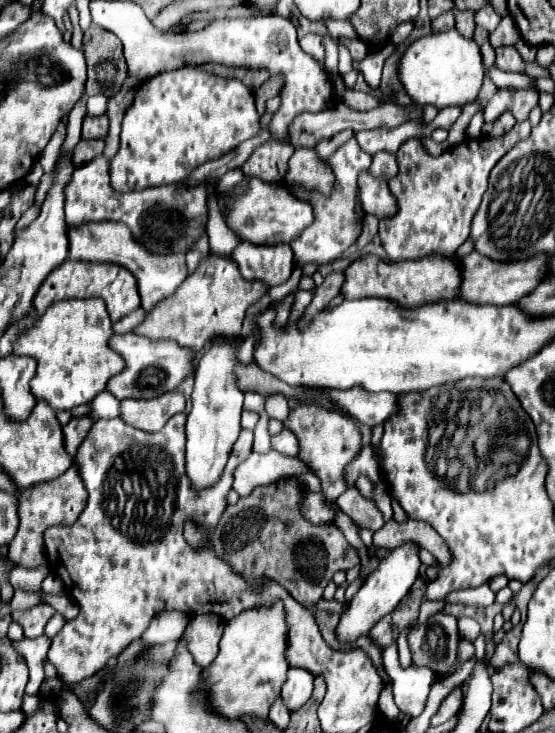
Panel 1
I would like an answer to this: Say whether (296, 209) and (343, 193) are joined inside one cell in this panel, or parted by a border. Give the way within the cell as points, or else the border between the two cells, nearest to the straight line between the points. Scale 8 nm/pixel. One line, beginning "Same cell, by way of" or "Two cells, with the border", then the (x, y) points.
Two cells, with the border (291, 243), (306, 228), (309, 228), (315, 220), (313, 204), (310, 204), (310, 201), (298, 198), (294, 190)

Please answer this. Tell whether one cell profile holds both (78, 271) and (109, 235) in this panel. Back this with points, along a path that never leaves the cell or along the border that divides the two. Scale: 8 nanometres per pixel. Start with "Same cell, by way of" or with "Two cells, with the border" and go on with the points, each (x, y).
Two cells, with the border (68, 259), (119, 264), (127, 268), (137, 279), (138, 292), (141, 296), (141, 307)

